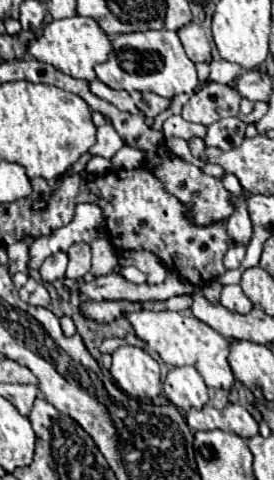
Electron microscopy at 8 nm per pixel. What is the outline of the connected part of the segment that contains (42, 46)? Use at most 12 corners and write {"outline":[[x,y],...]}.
{"outline":[[93,18],[53,20],[29,42],[35,60],[95,80],[111,40]]}

